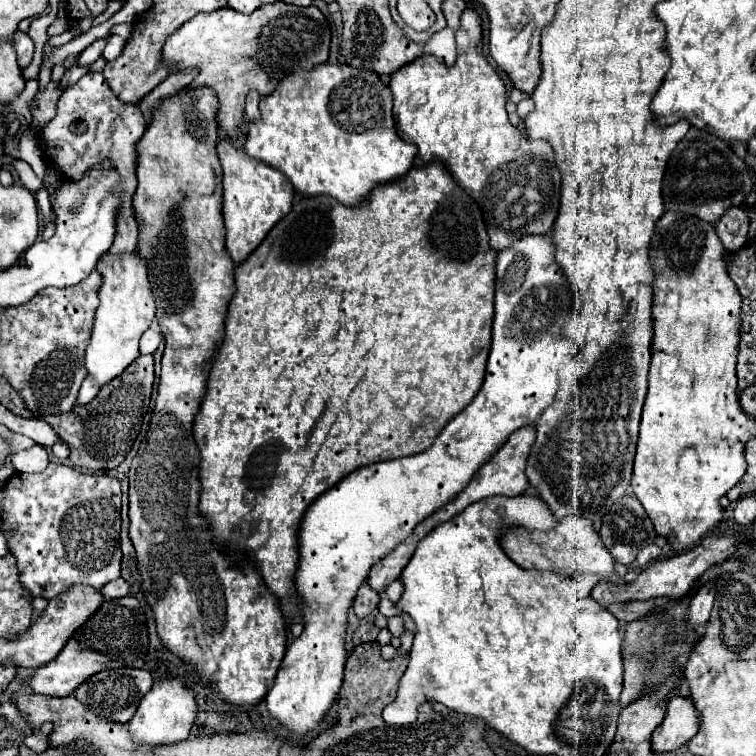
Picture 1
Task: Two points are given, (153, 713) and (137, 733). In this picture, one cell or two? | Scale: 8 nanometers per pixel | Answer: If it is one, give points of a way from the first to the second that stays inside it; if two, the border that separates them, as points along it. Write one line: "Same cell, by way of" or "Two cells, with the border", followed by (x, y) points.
Same cell, by way of (150, 726)

